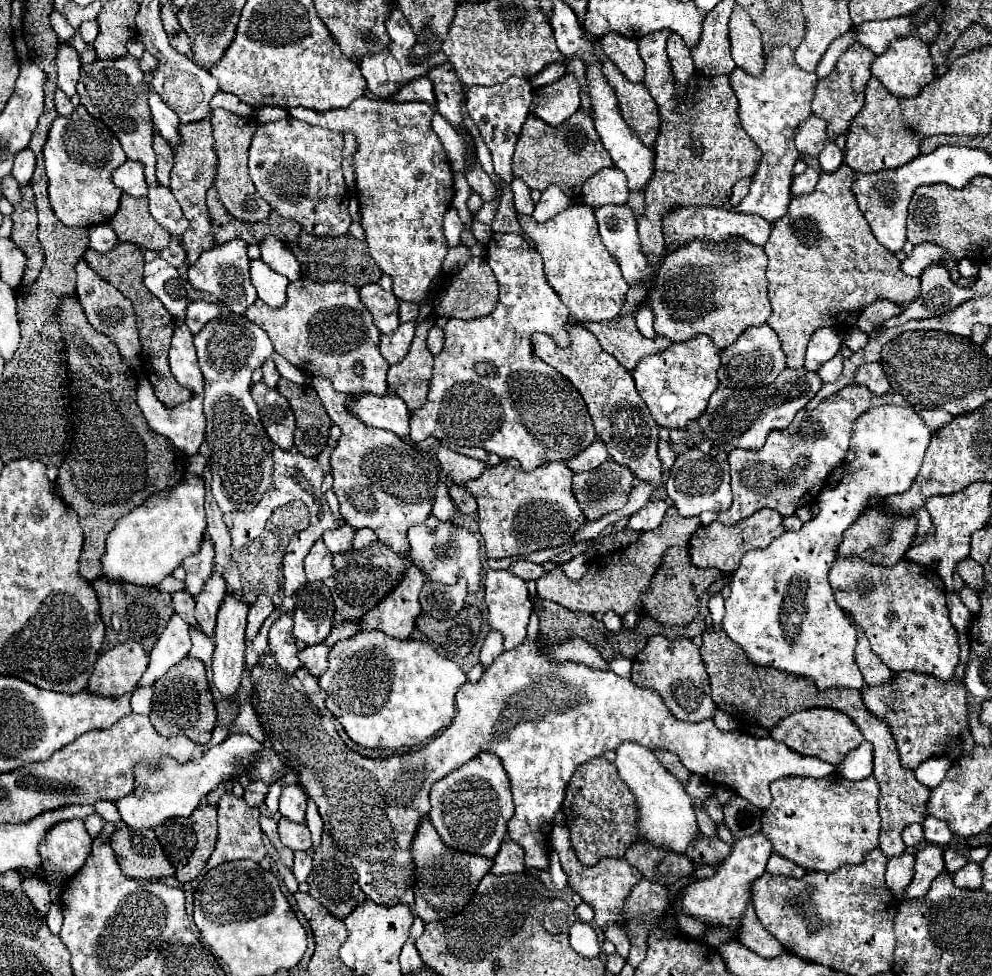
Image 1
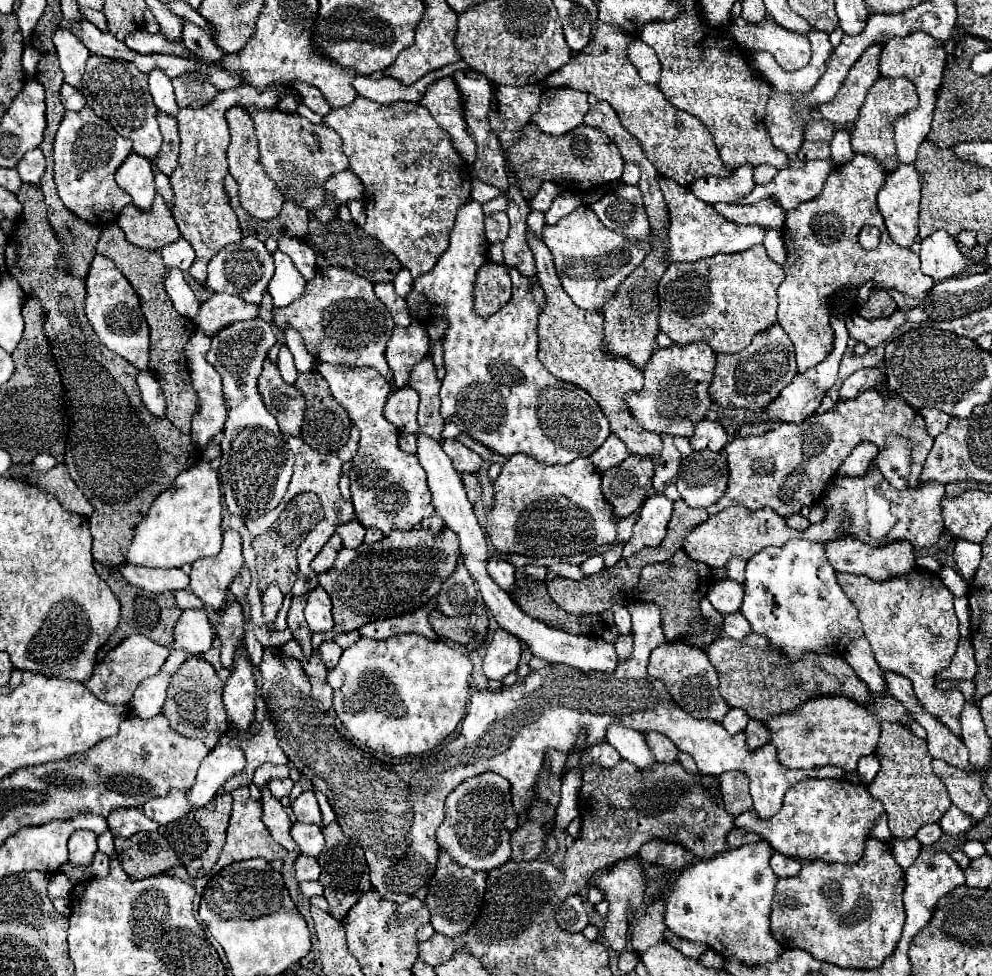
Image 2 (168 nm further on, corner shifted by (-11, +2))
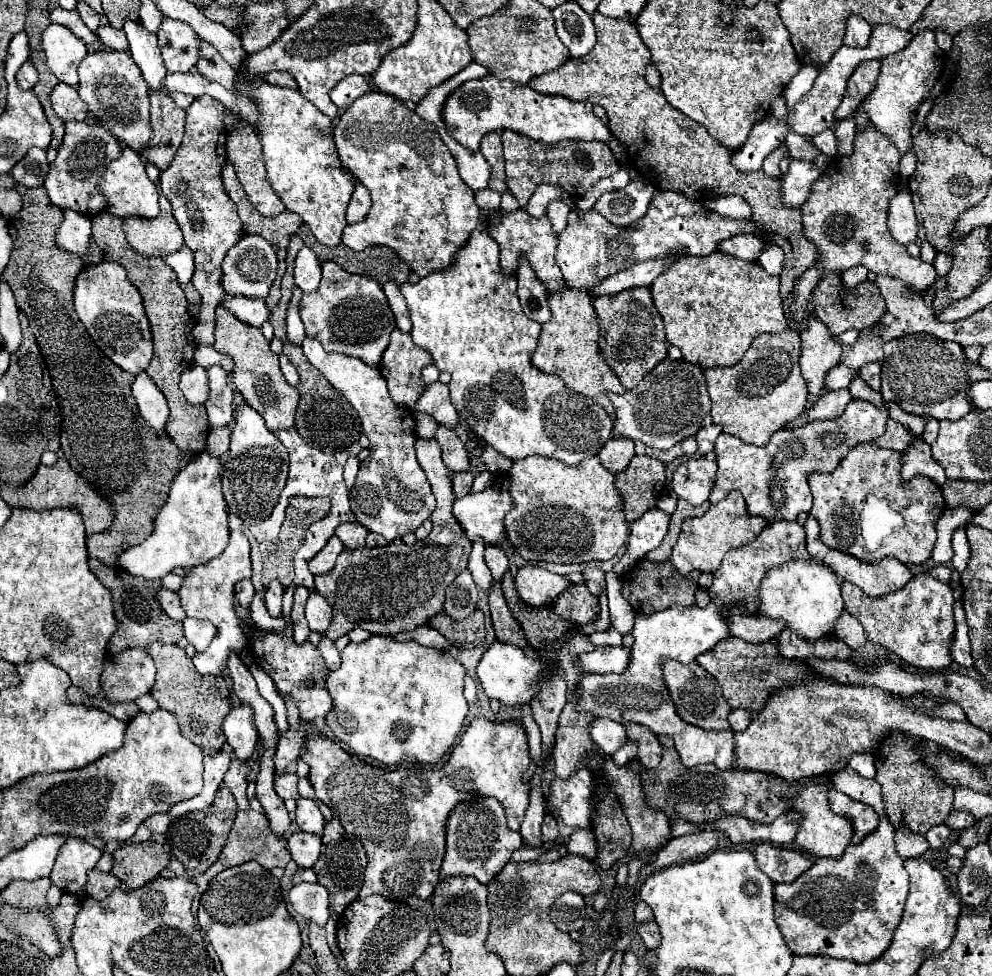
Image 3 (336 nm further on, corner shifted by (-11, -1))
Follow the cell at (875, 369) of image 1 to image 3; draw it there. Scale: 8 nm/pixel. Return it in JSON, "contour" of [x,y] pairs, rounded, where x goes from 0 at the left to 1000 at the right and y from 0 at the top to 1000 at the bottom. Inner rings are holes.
{"contour":[[[845,399],[845,401],[837,401],[833,405],[829,405],[825,409],[825,413],[819,415],[819,419],[815,421],[815,431],[823,431],[823,429],[841,429],[847,427],[853,419],[853,415],[859,411],[857,399]]]}

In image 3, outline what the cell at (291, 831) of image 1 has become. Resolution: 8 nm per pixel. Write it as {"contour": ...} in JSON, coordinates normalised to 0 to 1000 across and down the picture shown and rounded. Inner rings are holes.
{"contour":[[[296,853],[290,858],[290,872],[294,876],[294,880],[300,884],[300,888],[315,888],[321,882],[325,870],[325,860],[317,853]]]}

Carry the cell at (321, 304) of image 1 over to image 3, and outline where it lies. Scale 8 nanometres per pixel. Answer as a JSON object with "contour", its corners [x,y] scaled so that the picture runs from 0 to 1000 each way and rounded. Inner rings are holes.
{"contour":[[[325,269],[325,288],[317,300],[306,300],[302,306],[302,325],[308,343],[321,347],[329,362],[347,362],[361,366],[373,376],[381,376],[393,341],[399,337],[397,323],[387,304],[385,294],[365,282],[355,282],[339,269]]]}

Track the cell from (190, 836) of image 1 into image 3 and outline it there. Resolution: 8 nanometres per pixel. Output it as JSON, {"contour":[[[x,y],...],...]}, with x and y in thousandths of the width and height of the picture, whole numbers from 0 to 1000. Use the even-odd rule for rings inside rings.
{"contour":[[[222,806],[216,823],[210,829],[177,837],[171,843],[171,849],[167,853],[167,862],[171,866],[173,878],[177,878],[188,888],[188,894],[192,899],[206,894],[220,880],[224,868],[228,866],[228,860],[230,860],[230,853],[232,853],[236,839],[238,839],[238,821],[232,815],[232,810],[228,810],[228,806]]]}

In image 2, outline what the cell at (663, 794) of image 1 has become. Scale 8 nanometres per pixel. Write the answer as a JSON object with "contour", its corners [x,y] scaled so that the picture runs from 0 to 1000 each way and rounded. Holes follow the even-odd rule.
{"contour":[[[617,742],[611,748],[611,758],[609,760],[617,762],[629,779],[633,779],[635,783],[639,783],[643,787],[653,787],[655,783],[661,781],[655,766],[649,760],[649,754],[641,748],[631,746],[631,744]]]}

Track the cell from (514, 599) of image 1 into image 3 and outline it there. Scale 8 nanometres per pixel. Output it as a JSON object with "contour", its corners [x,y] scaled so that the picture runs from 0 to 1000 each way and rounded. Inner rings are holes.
{"contour":[[[490,558],[490,579],[496,585],[498,595],[504,595],[512,585],[512,569],[500,558]]]}

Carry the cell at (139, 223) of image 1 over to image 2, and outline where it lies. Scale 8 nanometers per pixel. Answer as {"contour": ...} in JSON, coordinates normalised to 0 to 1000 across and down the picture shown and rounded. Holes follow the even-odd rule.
{"contour":[[[161,199],[149,217],[137,213],[135,209],[127,211],[119,221],[119,232],[125,236],[129,248],[145,256],[161,256],[181,244],[173,217]]]}

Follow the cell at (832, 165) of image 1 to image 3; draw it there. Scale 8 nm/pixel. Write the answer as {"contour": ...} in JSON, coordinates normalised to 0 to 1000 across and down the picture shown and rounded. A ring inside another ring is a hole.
{"contour":[[[857,120],[857,122],[845,124],[841,136],[843,136],[843,142],[845,142],[845,161],[859,159],[859,144],[861,144],[861,138],[863,138],[861,122]]]}

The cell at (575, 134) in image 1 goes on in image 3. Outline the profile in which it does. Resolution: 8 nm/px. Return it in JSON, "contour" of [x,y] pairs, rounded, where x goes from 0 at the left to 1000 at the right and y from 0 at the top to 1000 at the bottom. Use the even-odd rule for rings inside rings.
{"contour":[[[510,132],[506,136],[506,147],[508,147],[508,163],[510,163],[510,188],[512,196],[520,202],[524,212],[528,214],[532,204],[536,202],[538,194],[546,188],[556,188],[569,192],[577,202],[589,200],[601,185],[607,181],[615,181],[625,175],[623,165],[619,163],[613,147],[605,144],[567,144],[567,147],[556,147],[550,149],[546,144],[538,144],[530,138],[518,136]]]}

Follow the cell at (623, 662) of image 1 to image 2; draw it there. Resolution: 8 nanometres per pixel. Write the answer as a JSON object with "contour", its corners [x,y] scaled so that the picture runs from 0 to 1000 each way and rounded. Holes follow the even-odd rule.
{"contour":[[[635,650],[625,652],[619,662],[621,662],[621,668],[623,668],[623,674],[625,674],[625,676],[635,674],[635,668],[637,668],[637,652],[635,652]]]}

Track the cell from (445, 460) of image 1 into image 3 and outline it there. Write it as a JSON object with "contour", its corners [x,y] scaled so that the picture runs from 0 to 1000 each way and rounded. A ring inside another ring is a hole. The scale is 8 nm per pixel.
{"contour":[[[442,438],[440,442],[440,450],[446,458],[446,470],[450,474],[450,478],[458,485],[462,483],[472,483],[474,478],[474,464],[470,462],[470,458],[466,456],[466,452],[462,450],[462,446],[456,440],[450,438]]]}

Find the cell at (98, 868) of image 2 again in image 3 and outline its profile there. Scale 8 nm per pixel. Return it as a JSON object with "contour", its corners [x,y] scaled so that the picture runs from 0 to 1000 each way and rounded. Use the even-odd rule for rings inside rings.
{"contour":[[[93,890],[89,894],[89,905],[87,905],[87,915],[95,921],[107,921],[117,909],[121,909],[121,903],[115,894],[105,894],[99,890]]]}

